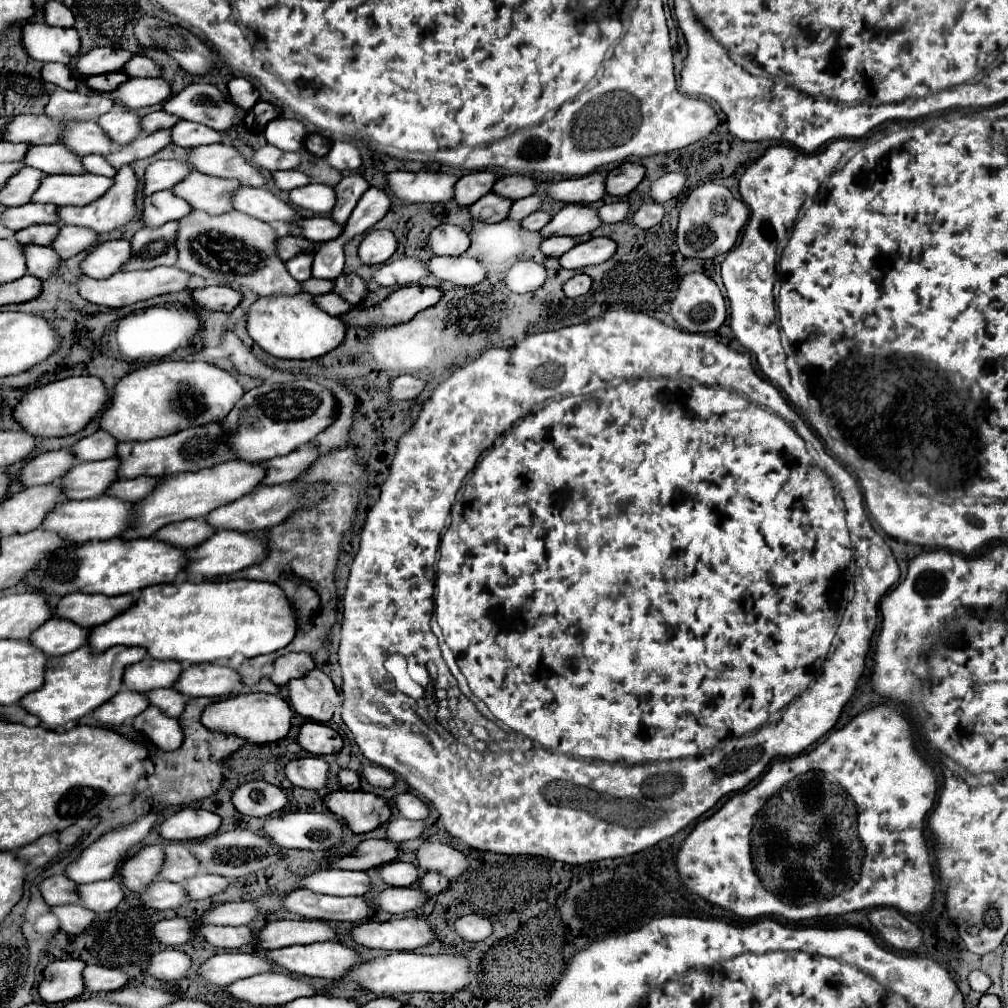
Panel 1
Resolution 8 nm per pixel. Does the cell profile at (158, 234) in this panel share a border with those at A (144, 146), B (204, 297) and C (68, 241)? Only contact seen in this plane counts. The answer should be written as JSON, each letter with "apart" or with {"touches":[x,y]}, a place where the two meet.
{"A":"apart","B":"apart","C":"apart"}

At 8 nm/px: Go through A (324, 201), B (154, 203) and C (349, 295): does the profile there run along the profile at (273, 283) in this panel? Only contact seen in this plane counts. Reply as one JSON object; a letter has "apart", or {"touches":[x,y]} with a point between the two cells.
{"A":"apart","B":{"touches":[184,215]},"C":"apart"}

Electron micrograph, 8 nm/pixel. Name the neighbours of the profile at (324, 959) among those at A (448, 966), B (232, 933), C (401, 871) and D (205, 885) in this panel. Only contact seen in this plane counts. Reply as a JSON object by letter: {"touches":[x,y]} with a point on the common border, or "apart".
{"A":{"touches":[350,967]},"B":"apart","C":"apart","D":"apart"}

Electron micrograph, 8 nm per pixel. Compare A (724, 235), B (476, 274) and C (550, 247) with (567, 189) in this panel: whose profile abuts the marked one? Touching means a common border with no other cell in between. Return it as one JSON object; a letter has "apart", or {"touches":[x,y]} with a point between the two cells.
{"A":"apart","B":"apart","C":"apart"}

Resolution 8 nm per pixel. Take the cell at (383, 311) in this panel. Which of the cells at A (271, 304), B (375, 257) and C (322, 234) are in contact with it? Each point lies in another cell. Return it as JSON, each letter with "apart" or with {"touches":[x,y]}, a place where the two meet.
{"A":{"touches":[342,321]},"B":"apart","C":"apart"}

